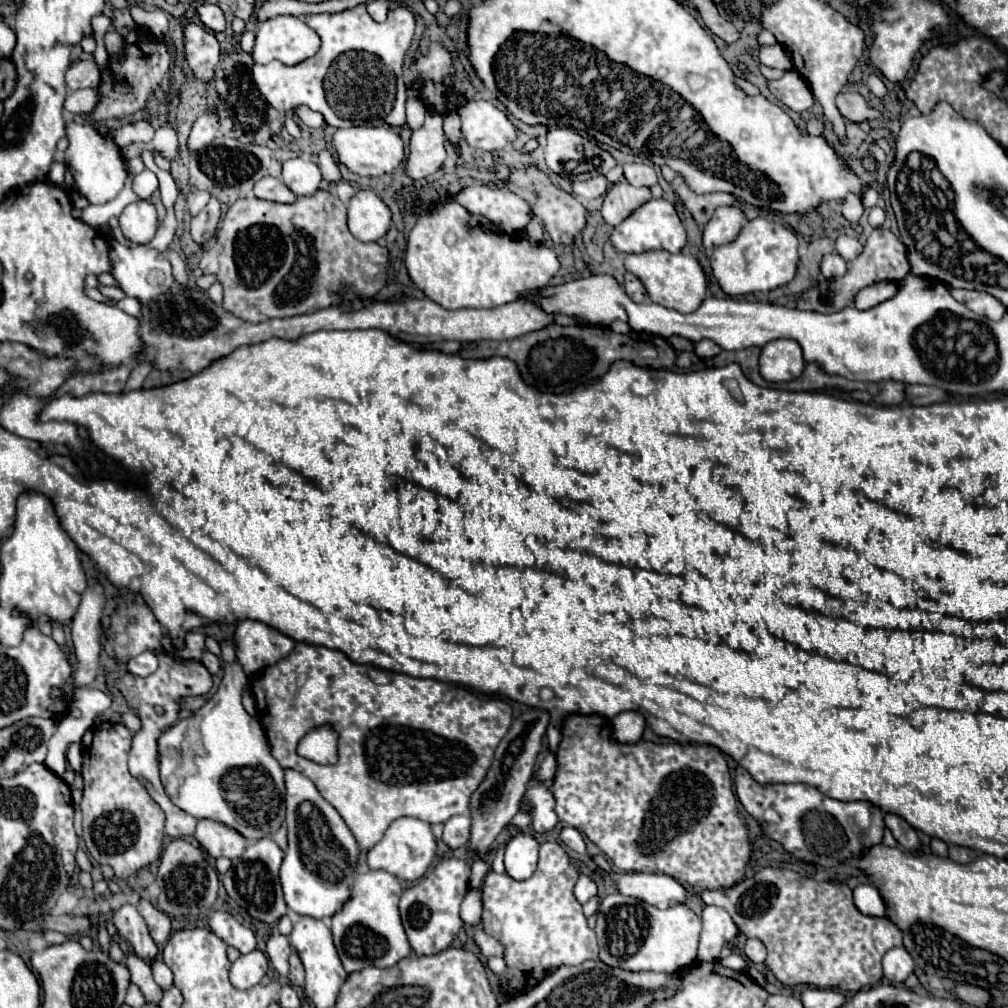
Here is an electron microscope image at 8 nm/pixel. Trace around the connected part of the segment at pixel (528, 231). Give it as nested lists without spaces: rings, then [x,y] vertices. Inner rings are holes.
[[[531,220],[531,222],[527,224],[527,228],[523,230],[521,236],[523,236],[525,240],[529,240],[529,242],[541,242],[541,240],[545,238],[545,230],[543,230],[543,226],[539,226],[539,222]]]

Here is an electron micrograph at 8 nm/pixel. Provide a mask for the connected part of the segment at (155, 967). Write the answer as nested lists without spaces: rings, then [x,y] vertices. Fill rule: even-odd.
[[[155,958],[155,960],[151,962],[151,970],[153,970],[155,982],[161,986],[163,992],[167,992],[167,990],[173,986],[173,974],[171,974],[171,970],[167,968],[167,964],[165,964],[161,958]]]

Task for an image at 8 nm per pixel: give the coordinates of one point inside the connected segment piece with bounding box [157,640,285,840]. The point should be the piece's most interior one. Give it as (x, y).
(216, 764)

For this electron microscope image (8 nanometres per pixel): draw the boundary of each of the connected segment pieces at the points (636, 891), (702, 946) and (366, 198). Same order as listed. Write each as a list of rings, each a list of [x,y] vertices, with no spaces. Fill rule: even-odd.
[[[617,874],[617,890],[657,908],[687,904],[689,892],[671,876],[663,874]]]
[[[705,906],[697,960],[719,960],[721,948],[733,938],[737,938],[737,934],[739,930],[727,910],[719,906]]]
[[[359,190],[349,206],[349,230],[361,242],[377,242],[391,226],[391,212],[385,202],[371,190]]]

